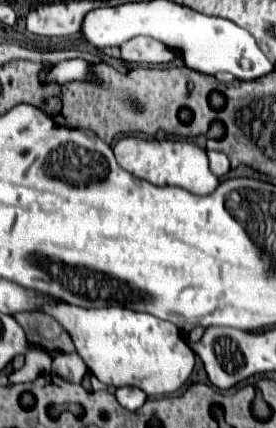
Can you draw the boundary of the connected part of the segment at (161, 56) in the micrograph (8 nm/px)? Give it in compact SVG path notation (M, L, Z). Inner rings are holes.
M134 37L120 49L122 59L130 63L170 63L176 59L172 49L150 37Z

